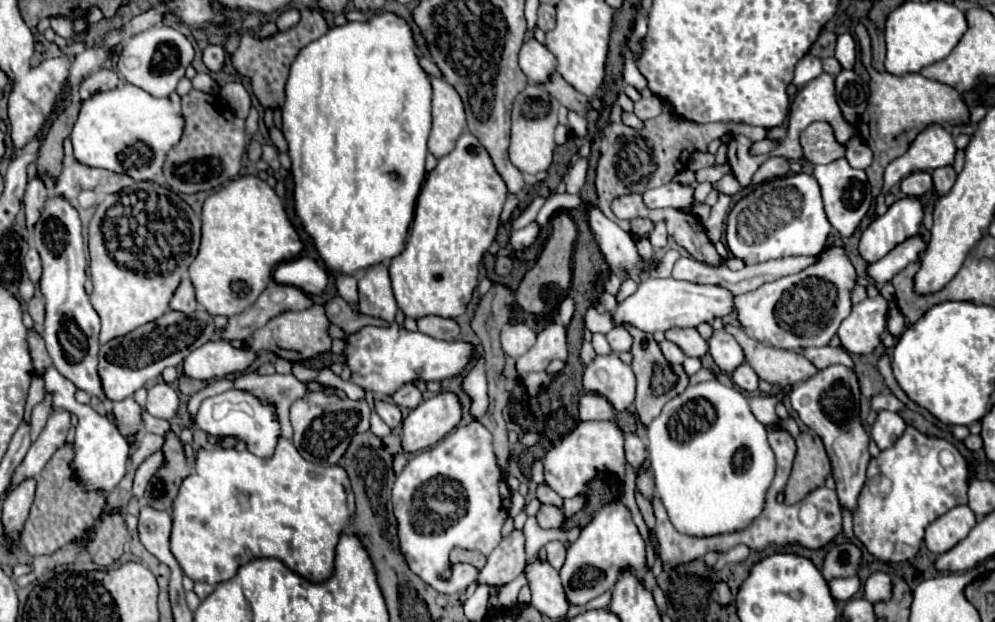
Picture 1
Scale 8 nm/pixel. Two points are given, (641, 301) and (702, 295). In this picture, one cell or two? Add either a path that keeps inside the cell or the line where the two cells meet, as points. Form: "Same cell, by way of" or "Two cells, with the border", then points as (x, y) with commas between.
Same cell, by way of (673, 296)

